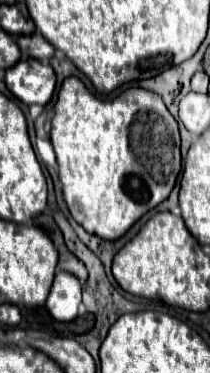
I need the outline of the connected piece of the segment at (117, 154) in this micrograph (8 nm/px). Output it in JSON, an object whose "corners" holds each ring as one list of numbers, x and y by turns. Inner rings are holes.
{"corners":[[67,77,55,101,51,143,71,217,87,233,109,241,119,239,137,219,167,199,181,171,177,121,159,95,141,87,103,101,81,79],[149,117,155,117,155,129,141,129,141,119]]}

